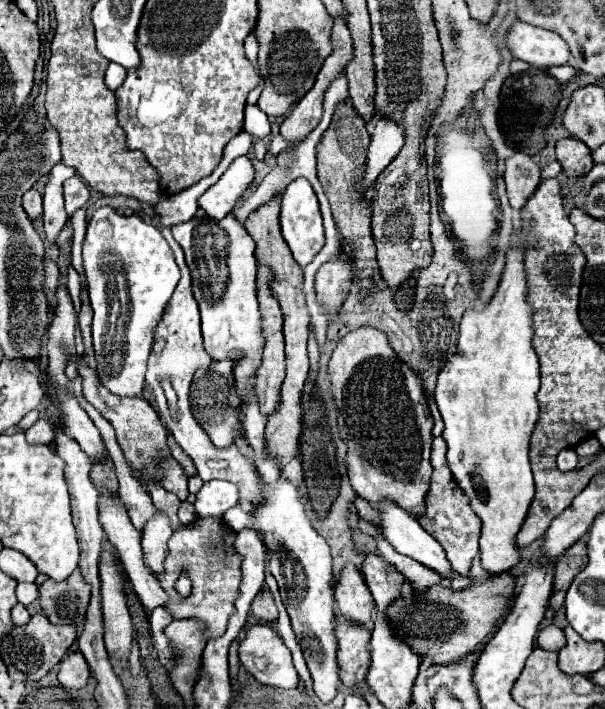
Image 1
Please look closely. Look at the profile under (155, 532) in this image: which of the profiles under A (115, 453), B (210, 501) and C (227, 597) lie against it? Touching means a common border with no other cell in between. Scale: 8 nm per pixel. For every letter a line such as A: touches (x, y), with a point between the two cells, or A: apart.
A: touches (147, 520)
B: apart
C: touches (166, 554)

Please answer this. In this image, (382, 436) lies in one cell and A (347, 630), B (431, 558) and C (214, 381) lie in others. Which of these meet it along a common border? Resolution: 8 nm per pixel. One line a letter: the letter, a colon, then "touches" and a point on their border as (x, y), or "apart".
A: apart
B: touches (398, 506)
C: apart

